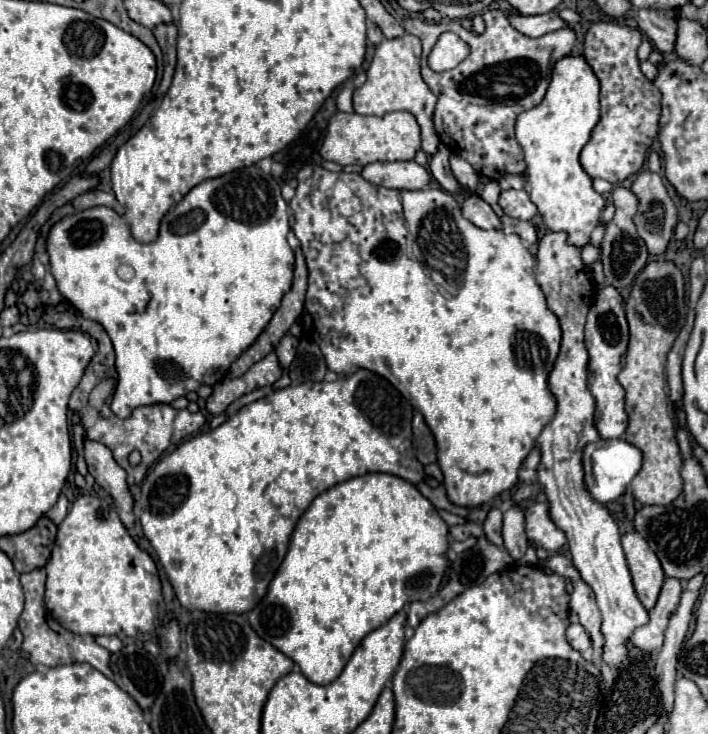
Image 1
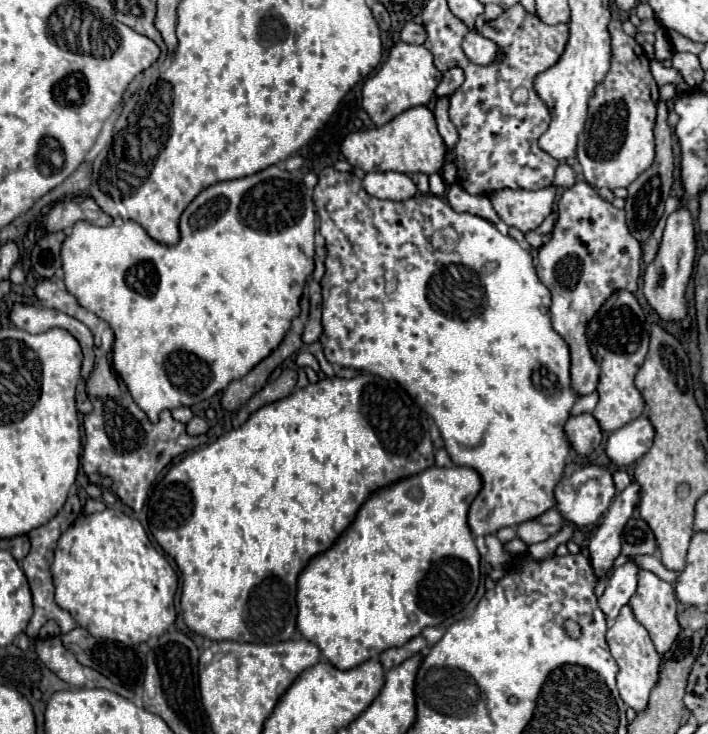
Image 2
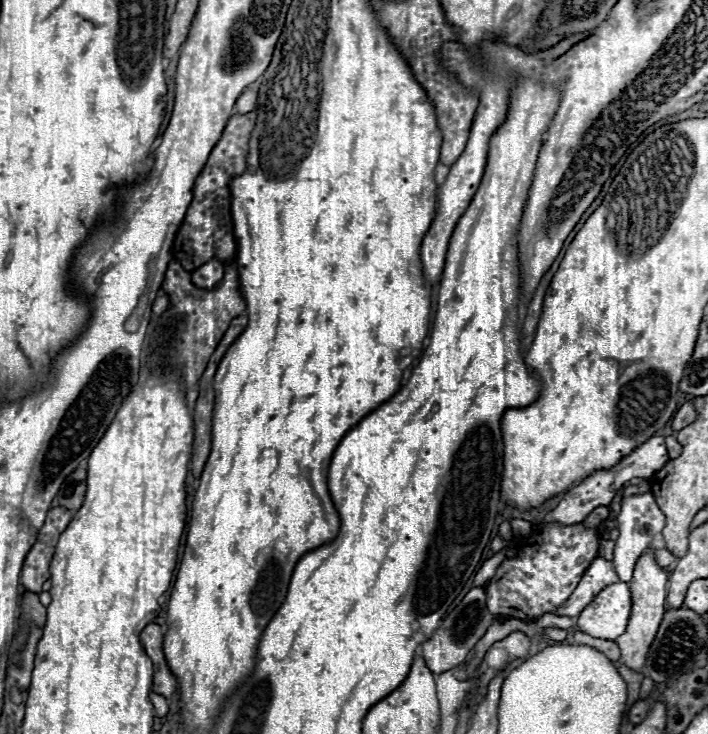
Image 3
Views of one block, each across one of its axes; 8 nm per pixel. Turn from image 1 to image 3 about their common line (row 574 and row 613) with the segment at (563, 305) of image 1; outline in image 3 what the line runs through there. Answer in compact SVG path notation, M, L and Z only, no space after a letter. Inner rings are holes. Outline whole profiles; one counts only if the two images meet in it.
M626 582L610 584L580 612L578 628L594 638L616 640L628 626L630 610L630 586Z

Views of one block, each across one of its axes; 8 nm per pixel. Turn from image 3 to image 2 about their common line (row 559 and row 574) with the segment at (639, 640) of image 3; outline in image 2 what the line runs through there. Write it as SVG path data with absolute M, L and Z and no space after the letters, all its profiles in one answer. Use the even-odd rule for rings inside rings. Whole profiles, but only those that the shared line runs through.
M640 570L640 576L638 576L638 590L634 592L634 596L630 598L630 608L634 612L634 618L648 630L656 650L660 656L664 656L670 646L676 642L678 634L680 634L680 624L678 624L678 618L676 618L676 610L678 610L678 600L676 600L676 592L674 592L674 586L660 580L656 574L652 572L646 572L646 570Z

